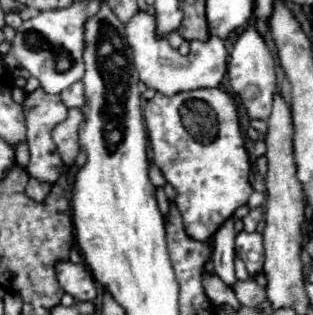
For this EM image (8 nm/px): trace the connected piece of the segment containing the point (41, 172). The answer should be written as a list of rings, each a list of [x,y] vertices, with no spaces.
[[[36,88],[34,92],[30,92],[22,104],[24,108],[24,116],[26,116],[26,126],[28,126],[28,138],[26,138],[26,144],[28,144],[28,150],[30,150],[30,162],[26,166],[28,174],[40,182],[48,182],[48,184],[54,184],[58,180],[58,176],[62,174],[64,170],[64,162],[56,150],[56,144],[52,140],[52,130],[58,122],[62,122],[66,118],[66,106],[64,102],[60,100],[58,94],[46,94],[42,88]]]

